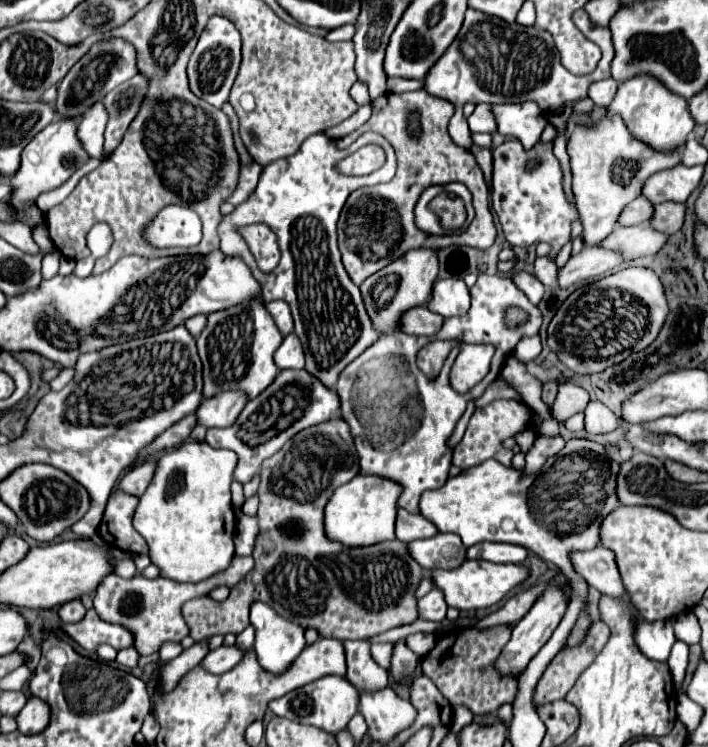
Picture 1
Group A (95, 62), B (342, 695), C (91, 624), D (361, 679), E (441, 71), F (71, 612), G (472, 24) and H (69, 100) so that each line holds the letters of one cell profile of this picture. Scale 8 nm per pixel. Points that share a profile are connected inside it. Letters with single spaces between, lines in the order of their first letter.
A H
B
C
D
E G
F

